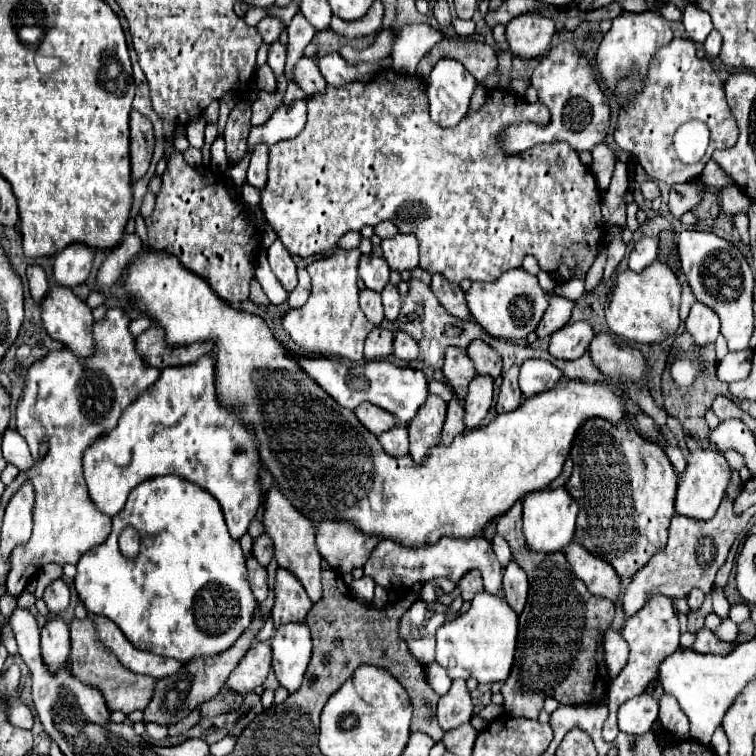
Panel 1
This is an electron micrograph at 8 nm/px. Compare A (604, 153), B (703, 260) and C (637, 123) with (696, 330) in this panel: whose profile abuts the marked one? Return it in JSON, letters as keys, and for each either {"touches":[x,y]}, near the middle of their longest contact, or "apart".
{"A":"apart","B":{"touches":[713,310]},"C":"apart"}

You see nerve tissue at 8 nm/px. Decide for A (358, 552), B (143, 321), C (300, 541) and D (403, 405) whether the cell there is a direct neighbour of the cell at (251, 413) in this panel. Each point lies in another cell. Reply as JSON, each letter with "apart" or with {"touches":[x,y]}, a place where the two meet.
{"A":{"touches":[352,523]},"B":{"touches":[148,315]},"C":{"touches":[293,505]},"D":{"touches":[320,386]}}

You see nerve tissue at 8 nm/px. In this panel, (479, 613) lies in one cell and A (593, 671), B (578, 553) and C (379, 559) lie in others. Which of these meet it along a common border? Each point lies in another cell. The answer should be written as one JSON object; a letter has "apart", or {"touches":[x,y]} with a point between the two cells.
{"A":{"touches":[515,650]},"B":"apart","C":{"touches":[491,593]}}

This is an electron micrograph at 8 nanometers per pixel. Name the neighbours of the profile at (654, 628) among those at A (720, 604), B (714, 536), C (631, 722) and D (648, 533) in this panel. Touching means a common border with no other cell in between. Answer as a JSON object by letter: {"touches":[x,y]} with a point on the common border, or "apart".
{"A":"apart","B":{"touches":[650,598]},"C":{"touches":[620,705]},"D":"apart"}

